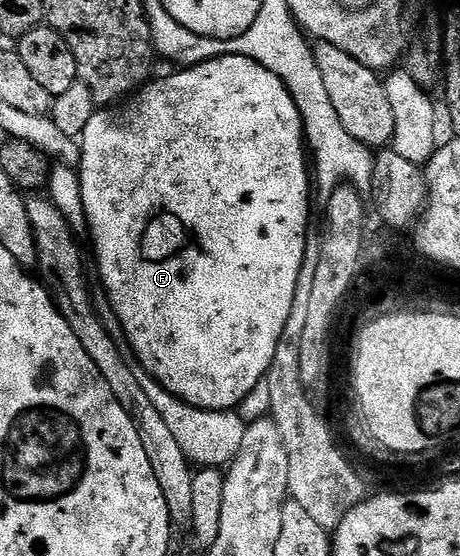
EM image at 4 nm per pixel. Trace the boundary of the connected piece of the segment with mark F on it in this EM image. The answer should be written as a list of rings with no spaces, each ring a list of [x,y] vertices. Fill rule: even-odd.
[[[225,54],[222,58],[201,62],[199,66],[187,66],[174,73],[178,74],[170,74],[159,82],[147,81],[133,97],[113,108],[95,109],[80,139],[82,164],[76,171],[82,186],[88,238],[94,241],[98,274],[102,277],[106,298],[138,357],[137,365],[168,393],[196,408],[234,410],[252,388],[265,379],[269,371],[276,344],[288,320],[297,277],[305,260],[310,190],[312,194],[306,131],[296,102],[292,100],[280,76],[272,76],[272,72],[263,70],[259,62],[246,54]]]

